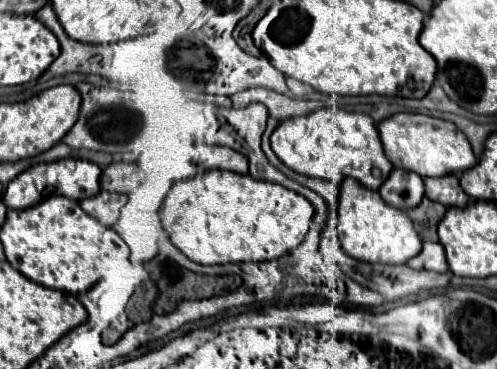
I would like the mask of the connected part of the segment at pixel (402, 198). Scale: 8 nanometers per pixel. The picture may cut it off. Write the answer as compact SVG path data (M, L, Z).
M394 168L386 182L380 186L380 196L394 208L410 210L418 206L424 196L424 180L418 174Z

